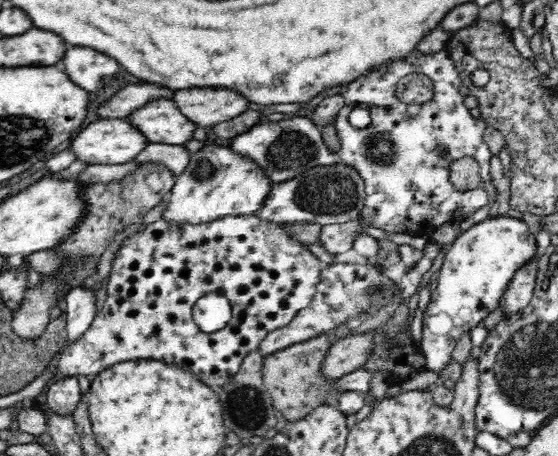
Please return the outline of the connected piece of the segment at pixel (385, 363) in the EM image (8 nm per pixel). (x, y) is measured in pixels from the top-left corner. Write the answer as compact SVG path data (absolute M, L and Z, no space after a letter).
M411 323L400 325L400 329L389 336L380 328L372 333L372 354L358 369L371 373L384 372L386 383L391 385L410 382L418 373L427 370L427 360L411 333Z

